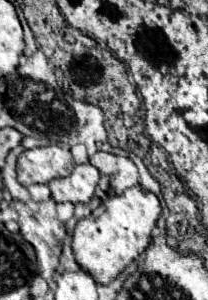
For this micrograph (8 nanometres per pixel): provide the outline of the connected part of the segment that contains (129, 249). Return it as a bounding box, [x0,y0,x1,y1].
[73,185,161,283]

